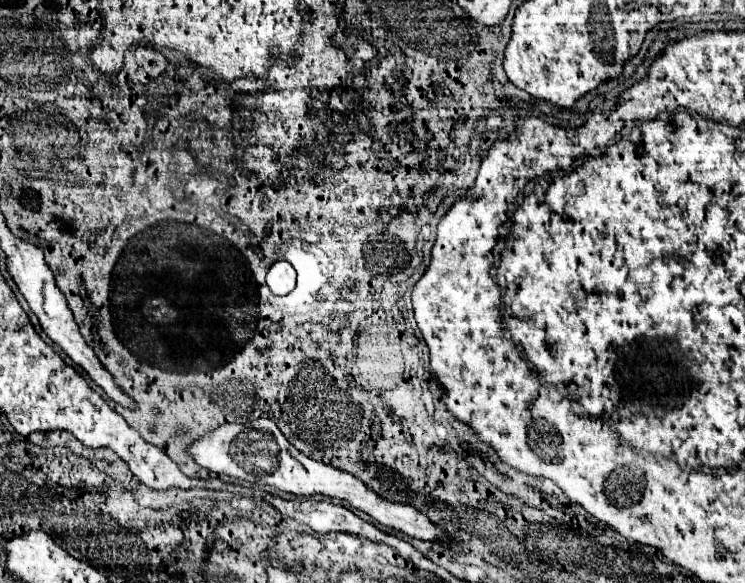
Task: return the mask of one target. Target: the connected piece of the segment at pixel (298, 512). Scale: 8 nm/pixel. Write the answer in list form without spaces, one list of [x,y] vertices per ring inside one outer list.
[[[268,494],[268,502],[274,504],[284,516],[304,522],[316,532],[348,532],[370,538],[374,542],[390,544],[390,534],[376,528],[372,522],[356,516],[352,510],[344,506],[312,500],[282,500],[272,494]]]

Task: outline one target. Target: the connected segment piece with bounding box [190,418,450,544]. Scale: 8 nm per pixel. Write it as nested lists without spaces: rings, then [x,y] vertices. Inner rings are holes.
[[[258,418],[250,424],[226,424],[216,428],[214,432],[206,434],[202,440],[194,442],[190,446],[192,458],[206,470],[216,472],[216,474],[228,474],[236,480],[244,480],[250,484],[260,482],[260,486],[272,486],[278,490],[292,492],[296,496],[312,496],[312,494],[322,494],[328,498],[340,498],[352,508],[358,508],[366,514],[370,514],[374,520],[380,524],[404,532],[414,538],[422,538],[428,542],[440,542],[440,544],[450,544],[450,536],[436,526],[424,512],[416,510],[414,506],[406,502],[392,502],[386,500],[374,490],[370,490],[362,480],[356,476],[342,472],[340,468],[334,468],[324,462],[316,462],[304,454],[300,454],[278,430],[278,426],[270,418]]]

